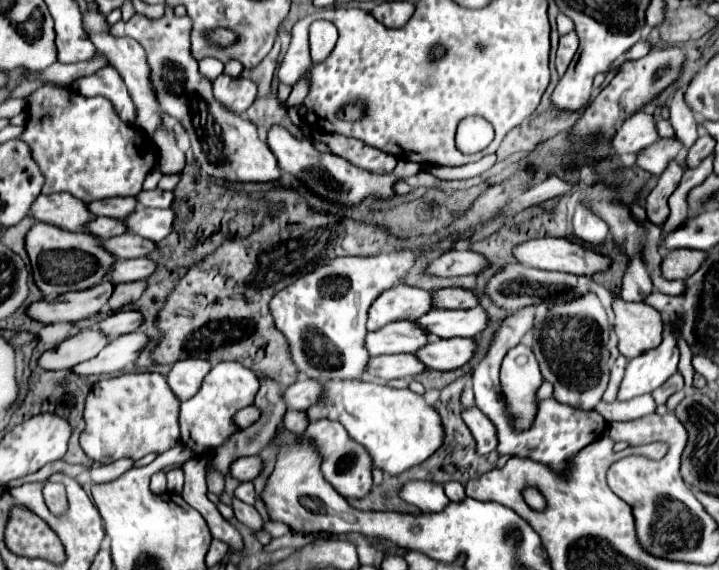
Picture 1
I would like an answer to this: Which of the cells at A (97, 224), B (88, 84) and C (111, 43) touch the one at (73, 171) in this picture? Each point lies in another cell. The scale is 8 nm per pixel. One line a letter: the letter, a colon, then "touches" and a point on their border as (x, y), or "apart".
A: apart
B: touches (107, 99)
C: touches (142, 131)

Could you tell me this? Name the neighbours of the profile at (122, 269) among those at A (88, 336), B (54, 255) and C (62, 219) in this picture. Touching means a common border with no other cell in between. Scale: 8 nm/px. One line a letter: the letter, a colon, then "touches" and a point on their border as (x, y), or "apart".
A: apart
B: touches (110, 269)
C: apart

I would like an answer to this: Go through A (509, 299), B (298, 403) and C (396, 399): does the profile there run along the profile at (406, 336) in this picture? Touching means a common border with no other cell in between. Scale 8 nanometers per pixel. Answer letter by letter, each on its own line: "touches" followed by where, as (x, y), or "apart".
A: apart
B: apart
C: apart

